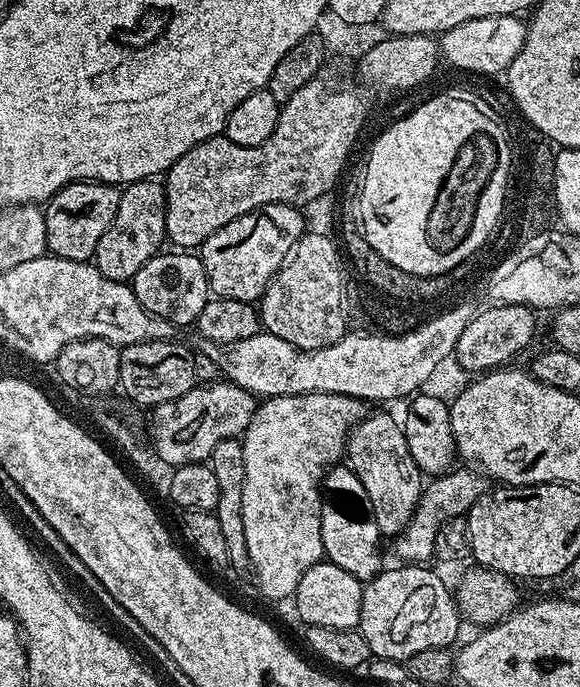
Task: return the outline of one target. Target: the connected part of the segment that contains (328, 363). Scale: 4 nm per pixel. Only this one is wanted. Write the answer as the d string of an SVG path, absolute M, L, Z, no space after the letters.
M460 304L441 316L434 315L426 319L416 327L409 327L408 332L397 337L394 342L371 341L369 338L352 336L337 344L336 348L323 351L320 348L313 352L307 352L301 348L290 346L290 342L282 342L274 334L263 330L256 332L250 338L242 338L242 342L233 344L205 343L202 348L203 355L209 356L220 368L225 381L242 386L242 390L252 393L257 398L270 396L293 396L294 394L314 394L325 392L326 394L342 394L352 396L355 400L371 402L371 400L400 400L419 393L420 388L440 368L444 359L451 357L456 350L458 338L462 338L462 330L474 315L474 308L468 304Z

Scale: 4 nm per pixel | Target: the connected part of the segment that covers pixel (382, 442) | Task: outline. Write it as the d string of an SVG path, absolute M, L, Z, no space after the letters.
M384 412L365 415L348 434L346 464L358 474L358 482L366 489L366 498L370 498L372 517L381 537L399 536L406 530L418 506L422 487L422 473L414 458L410 458L410 446L406 446L401 421Z

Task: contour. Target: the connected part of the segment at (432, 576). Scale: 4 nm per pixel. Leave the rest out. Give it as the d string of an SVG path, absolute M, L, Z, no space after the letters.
M400 566L404 568L385 567L373 580L364 584L362 594L362 618L358 631L366 638L366 646L370 646L373 657L378 660L395 660L406 662L421 650L448 648L456 640L460 632L462 617L460 607L456 605L456 597L451 587L444 585L444 580L428 566Z

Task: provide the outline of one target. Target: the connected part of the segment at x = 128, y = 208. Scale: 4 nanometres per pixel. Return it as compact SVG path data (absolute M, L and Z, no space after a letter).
M159 179L139 180L121 191L118 214L110 222L110 230L102 234L96 247L94 263L106 278L130 282L150 258L161 251L168 231L166 230L166 194Z

